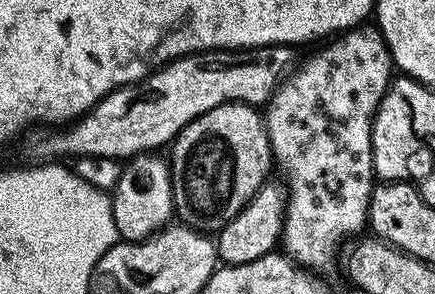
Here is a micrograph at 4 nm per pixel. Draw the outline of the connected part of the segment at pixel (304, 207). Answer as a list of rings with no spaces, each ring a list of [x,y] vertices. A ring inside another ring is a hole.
[[[373,24],[345,30],[326,44],[330,43],[304,58],[302,66],[300,61],[264,106],[272,161],[277,168],[278,165],[282,168],[288,186],[280,245],[287,257],[293,257],[299,266],[314,271],[323,271],[333,261],[335,264],[343,242],[367,228],[370,196],[376,184],[370,138],[372,123],[378,103],[392,80],[390,49],[382,32]]]

